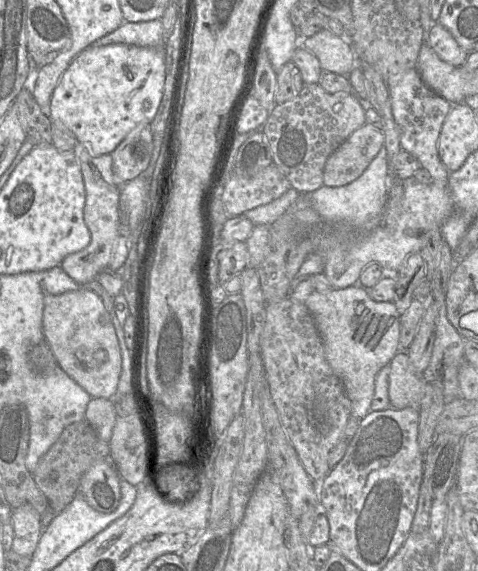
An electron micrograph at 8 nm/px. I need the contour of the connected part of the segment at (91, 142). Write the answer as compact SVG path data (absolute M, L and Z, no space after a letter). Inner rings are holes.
M128 44L90 46L74 58L63 73L50 101L51 121L60 121L73 132L77 141L89 148L92 156L111 154L139 124L150 124L160 106L166 78L163 48Z

